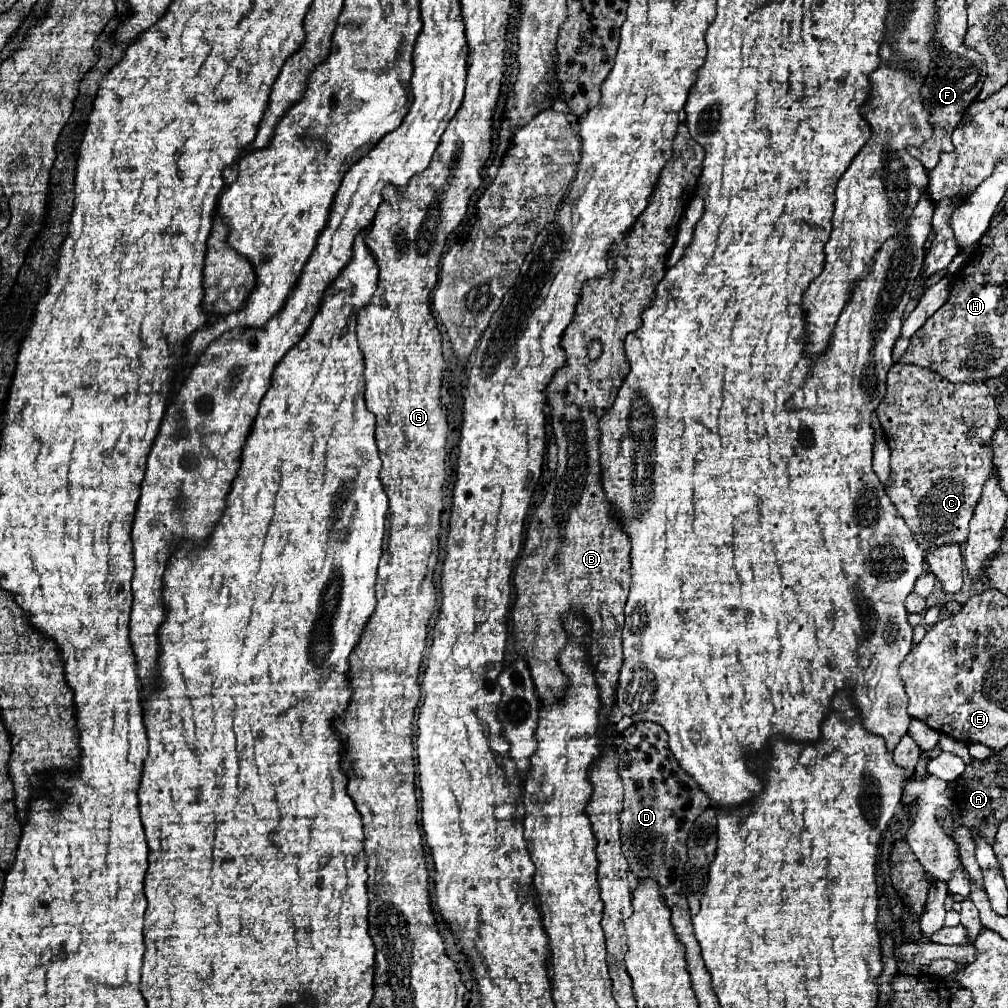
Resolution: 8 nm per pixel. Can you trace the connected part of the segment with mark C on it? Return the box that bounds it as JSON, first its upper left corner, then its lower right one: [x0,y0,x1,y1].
[876,364,1000,552]

